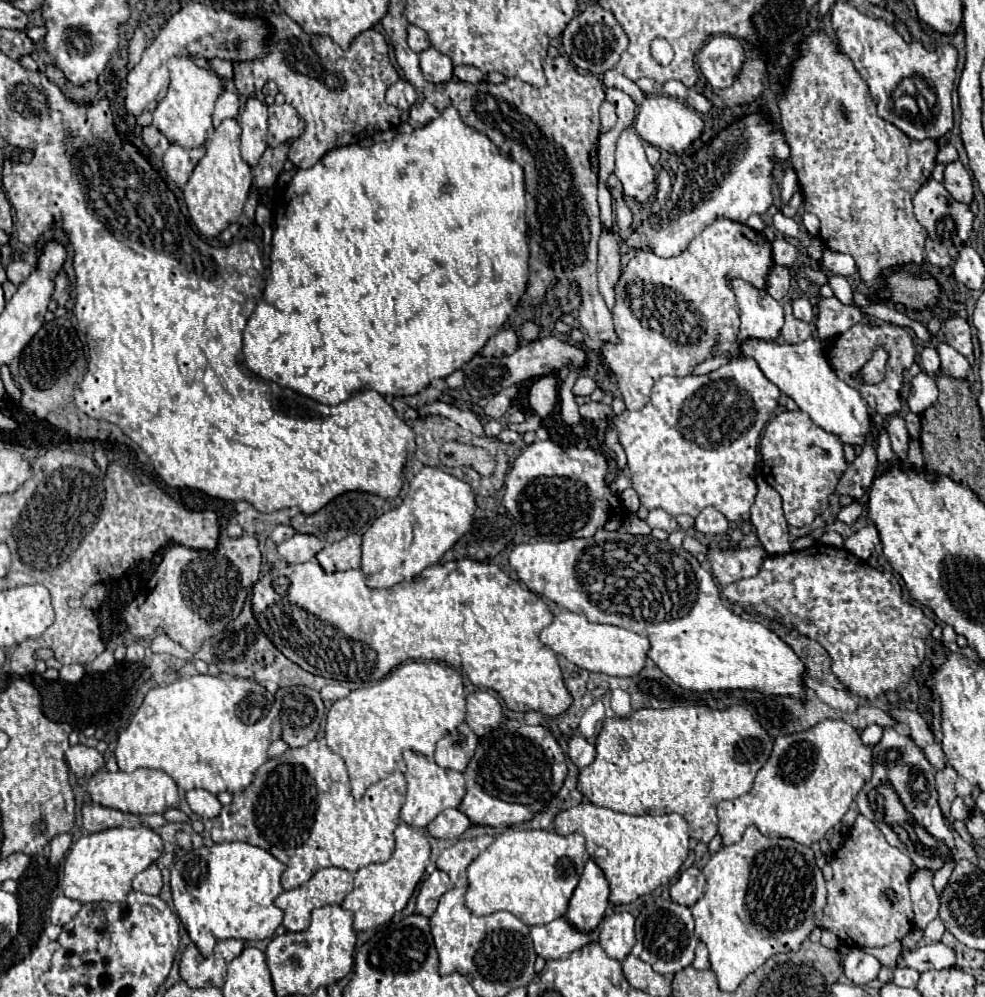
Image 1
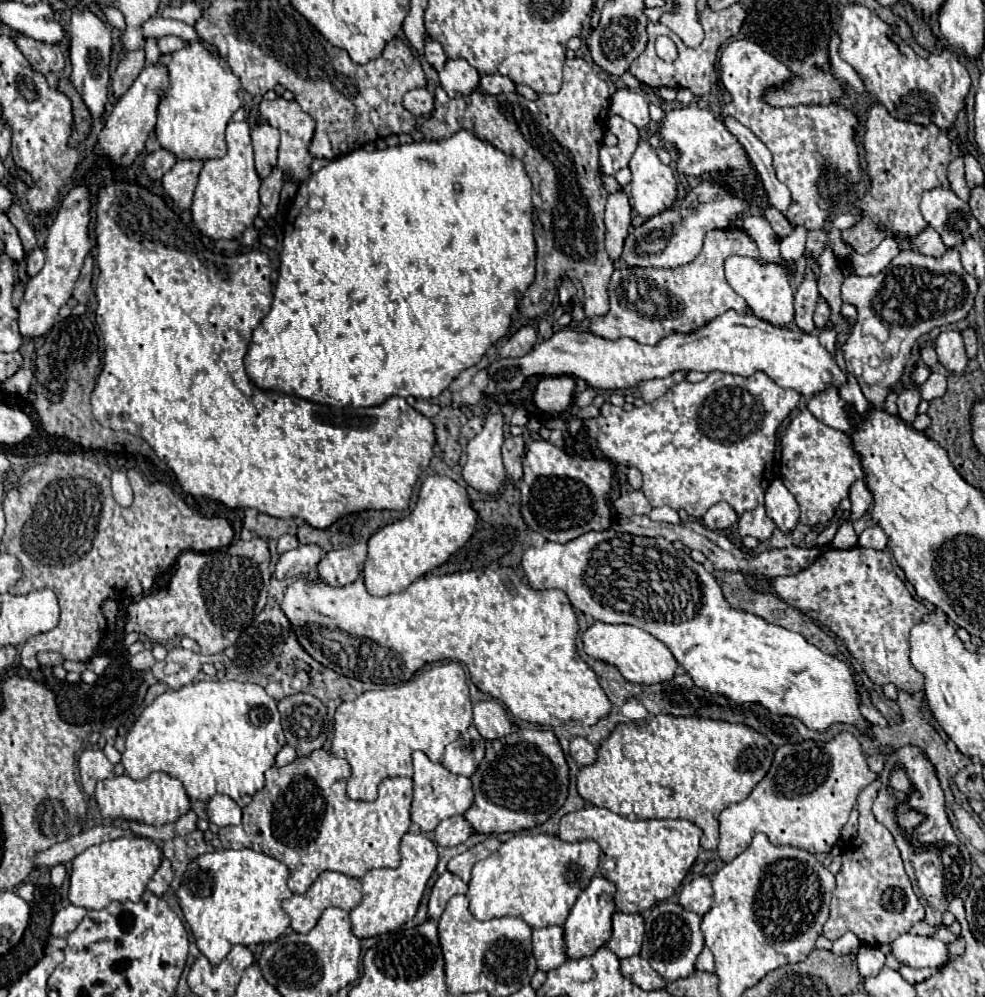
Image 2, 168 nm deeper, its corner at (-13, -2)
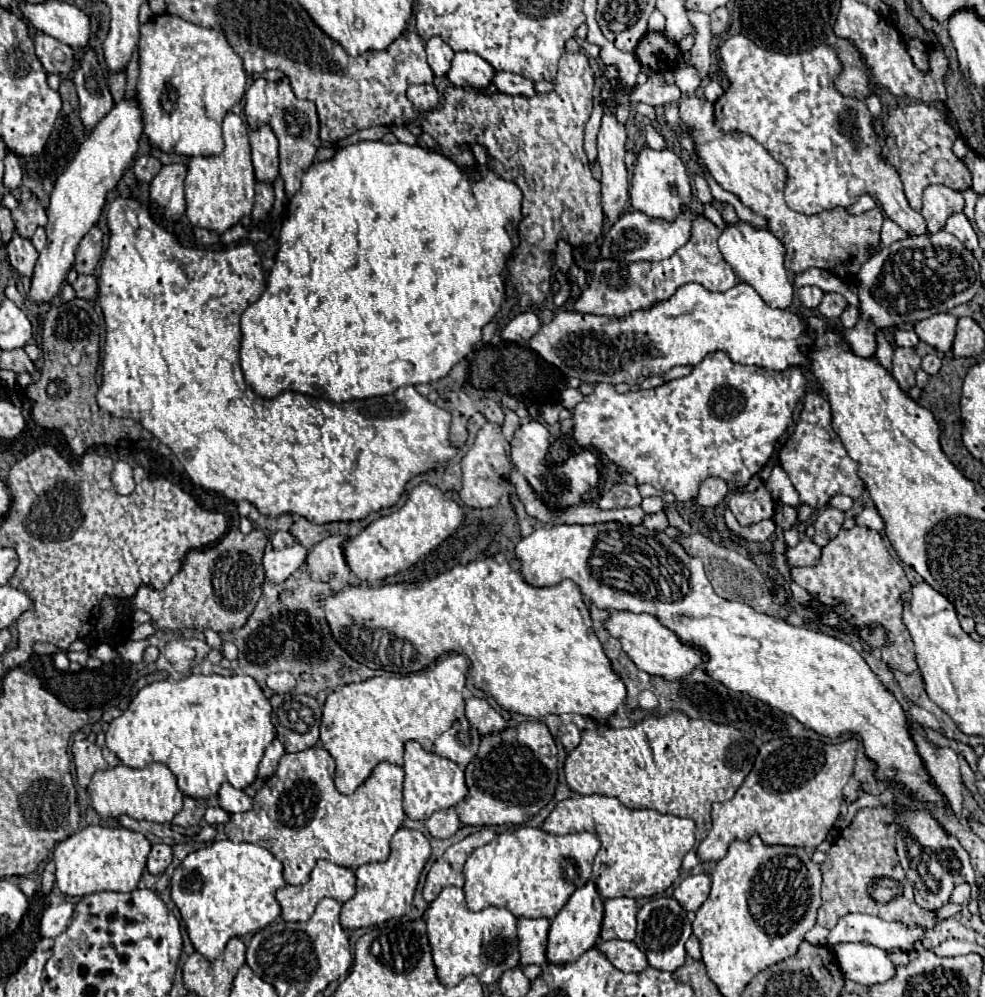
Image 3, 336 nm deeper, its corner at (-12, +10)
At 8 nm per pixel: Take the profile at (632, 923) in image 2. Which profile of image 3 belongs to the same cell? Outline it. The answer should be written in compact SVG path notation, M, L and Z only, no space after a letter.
M630 897L606 899L600 939L632 941L636 935L636 913L638 913L638 905Z

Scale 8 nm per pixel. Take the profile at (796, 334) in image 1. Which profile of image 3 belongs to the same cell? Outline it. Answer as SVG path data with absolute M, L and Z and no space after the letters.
M800 287L798 289L798 297L800 297L802 305L808 309L816 309L822 301L822 295L824 295L824 291L820 287Z

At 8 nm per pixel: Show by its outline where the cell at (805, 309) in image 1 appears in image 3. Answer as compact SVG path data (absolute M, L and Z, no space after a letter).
M826 293L820 307L818 307L818 313L826 319L836 319L842 315L842 311L848 307L848 301L838 295L838 293Z

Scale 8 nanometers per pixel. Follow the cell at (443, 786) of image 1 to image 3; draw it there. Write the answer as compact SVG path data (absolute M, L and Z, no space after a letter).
M406 741L404 749L404 813L410 819L424 821L434 811L454 807L460 799L466 797L468 789L464 783L464 771L454 761L424 751L416 741Z

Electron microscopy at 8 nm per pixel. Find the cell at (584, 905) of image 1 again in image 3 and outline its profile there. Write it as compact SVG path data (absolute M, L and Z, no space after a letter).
M586 883L582 889L576 889L568 903L560 909L560 913L552 919L548 929L548 943L546 943L546 959L554 965L564 965L576 961L582 953L592 949L600 939L602 929L602 897L598 895L594 883Z

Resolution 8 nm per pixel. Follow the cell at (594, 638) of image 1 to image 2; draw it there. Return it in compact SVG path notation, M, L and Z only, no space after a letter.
M595 621L581 635L581 641L583 641L583 651L589 657L603 661L607 665L615 665L621 671L621 675L631 683L653 685L653 683L669 681L677 669L677 661L671 655L671 651L659 639L633 625L607 625Z

